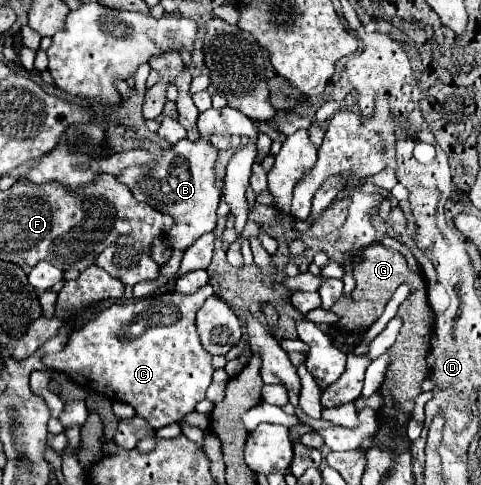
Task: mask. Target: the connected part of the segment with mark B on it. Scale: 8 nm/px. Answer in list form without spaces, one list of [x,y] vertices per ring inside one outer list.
[[[178,90],[176,108],[178,108],[178,122],[188,130],[188,138],[180,140],[176,146],[168,150],[160,150],[158,146],[150,142],[146,144],[136,142],[140,148],[146,148],[148,152],[156,154],[158,166],[154,170],[148,170],[146,166],[128,168],[118,176],[118,180],[124,182],[132,190],[138,202],[146,202],[152,208],[174,218],[174,226],[166,230],[166,240],[172,244],[172,250],[186,252],[186,248],[190,248],[202,234],[212,232],[216,228],[216,208],[220,200],[220,190],[214,186],[214,160],[216,160],[218,150],[214,148],[210,138],[200,136],[196,130],[198,108],[192,102],[190,92]]]

